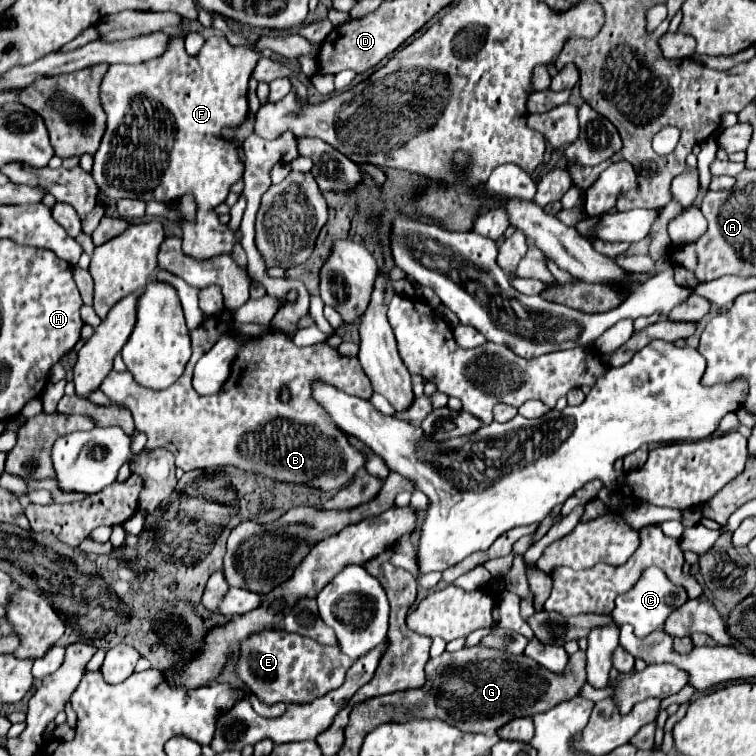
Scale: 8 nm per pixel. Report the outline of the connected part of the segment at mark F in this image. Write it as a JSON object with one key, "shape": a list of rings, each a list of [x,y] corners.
{"shape":[[[178,29],[174,35],[170,35],[170,47],[160,57],[140,65],[110,65],[102,81],[102,107],[108,115],[108,129],[94,155],[94,181],[112,201],[122,197],[138,197],[142,201],[156,199],[170,203],[188,191],[194,193],[198,213],[194,221],[182,225],[182,249],[198,259],[230,253],[234,241],[240,237],[222,225],[212,209],[226,199],[230,185],[240,181],[244,173],[238,145],[234,141],[224,141],[220,131],[236,131],[240,123],[246,121],[250,113],[246,99],[248,79],[258,59],[260,55],[256,51],[248,47],[234,47],[224,35],[206,39],[202,53],[192,57],[184,49],[184,31]]]}

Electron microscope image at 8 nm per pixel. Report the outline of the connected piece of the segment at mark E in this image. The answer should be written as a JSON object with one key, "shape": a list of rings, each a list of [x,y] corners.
{"shape":[[[284,629],[262,631],[246,639],[240,647],[238,675],[246,689],[258,695],[264,703],[306,703],[312,697],[324,695],[338,689],[344,681],[344,673],[354,661],[346,657],[340,647],[326,647],[302,637],[298,633],[288,633]]]}

